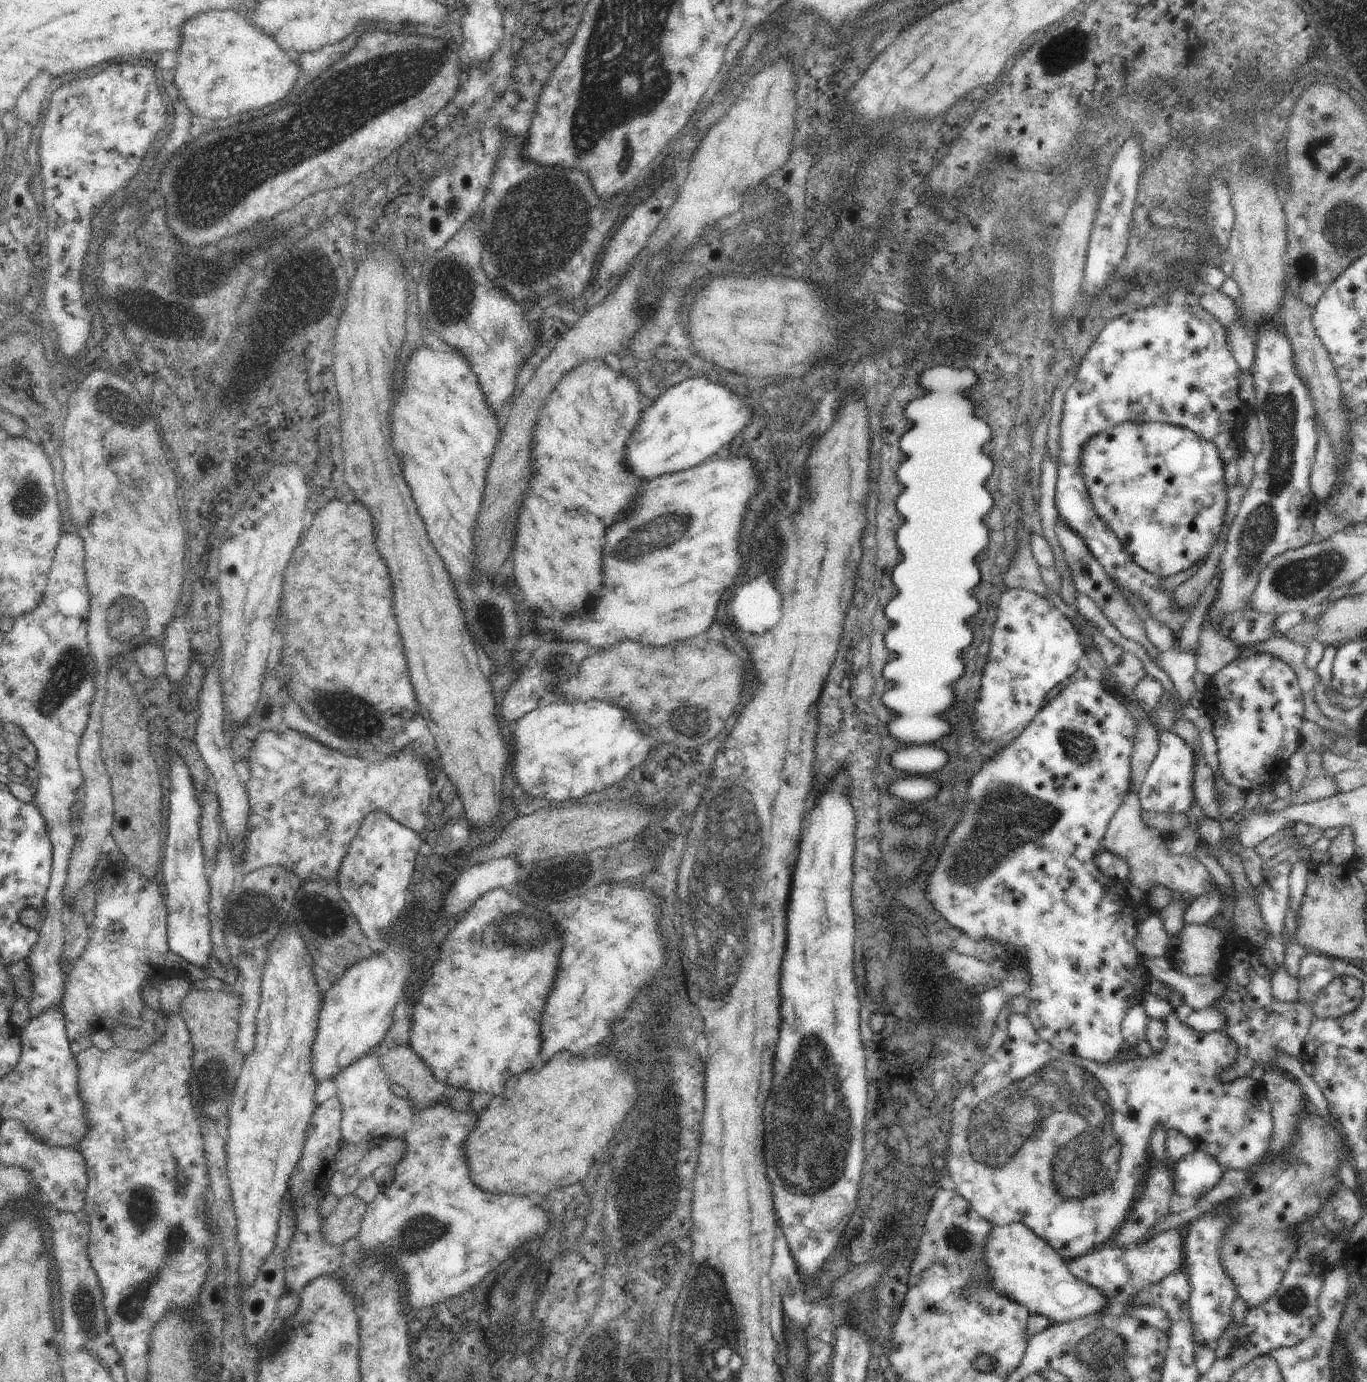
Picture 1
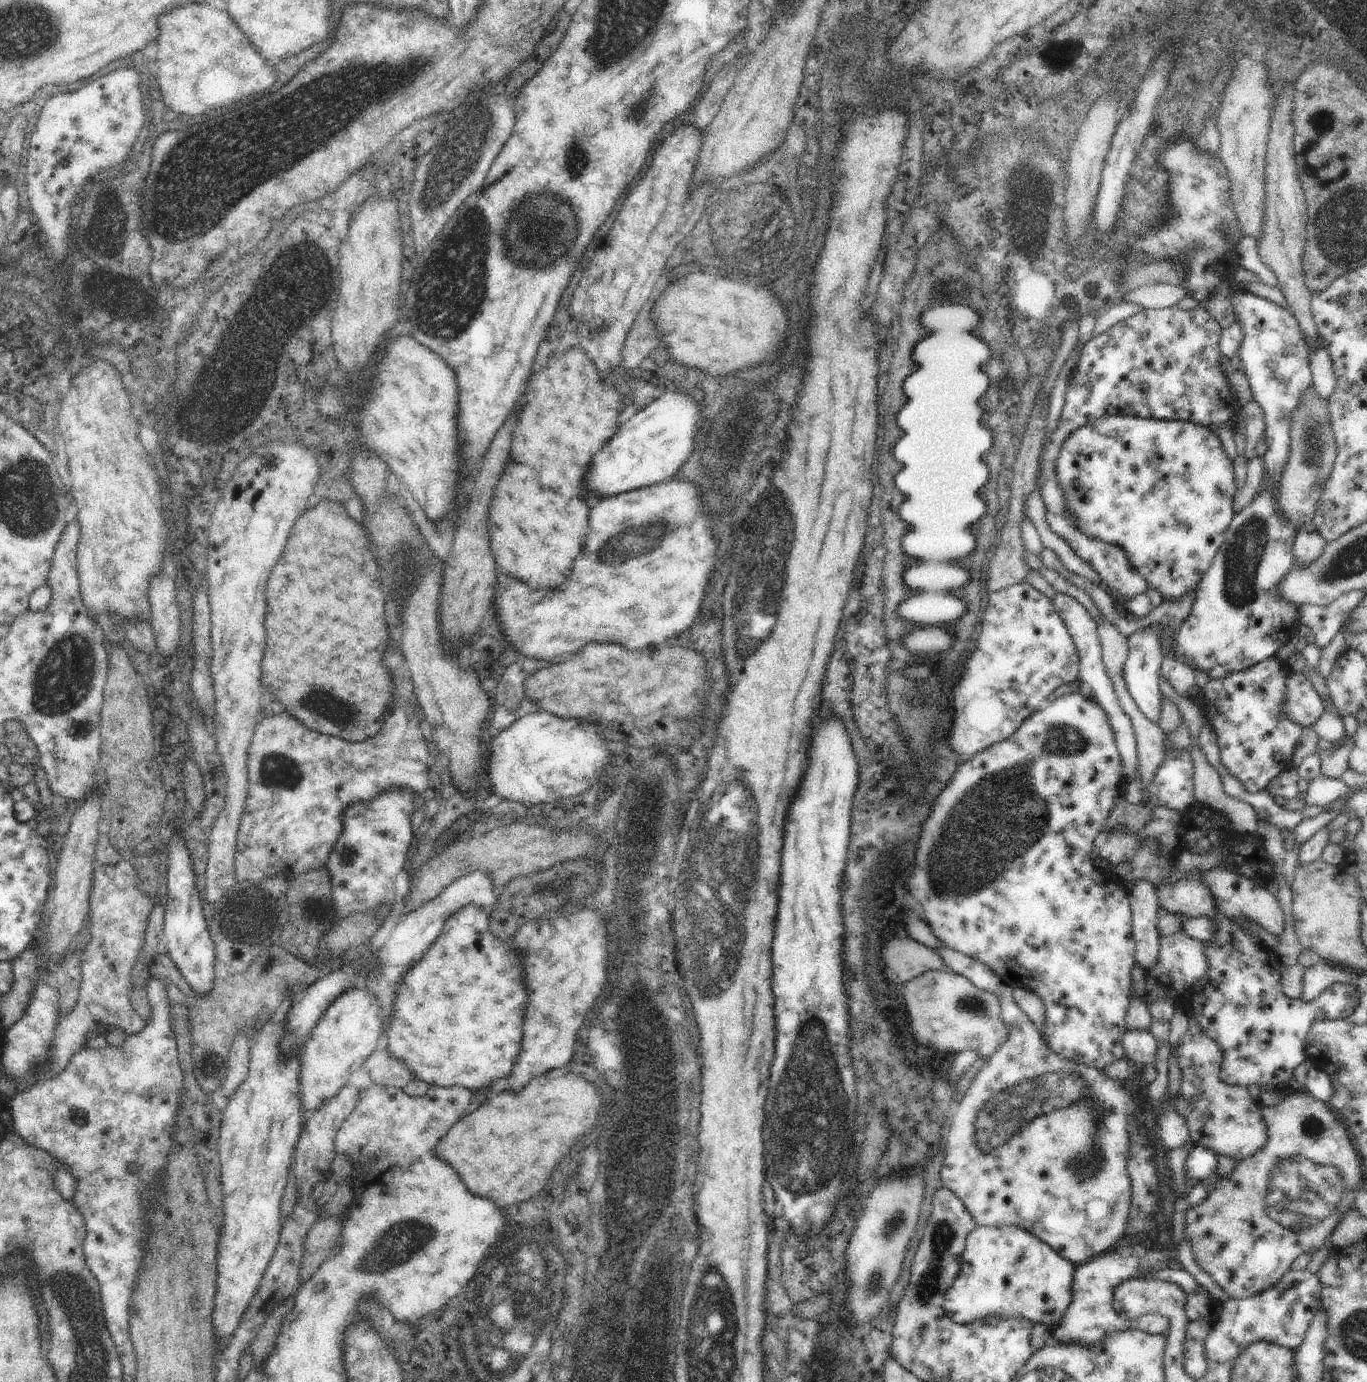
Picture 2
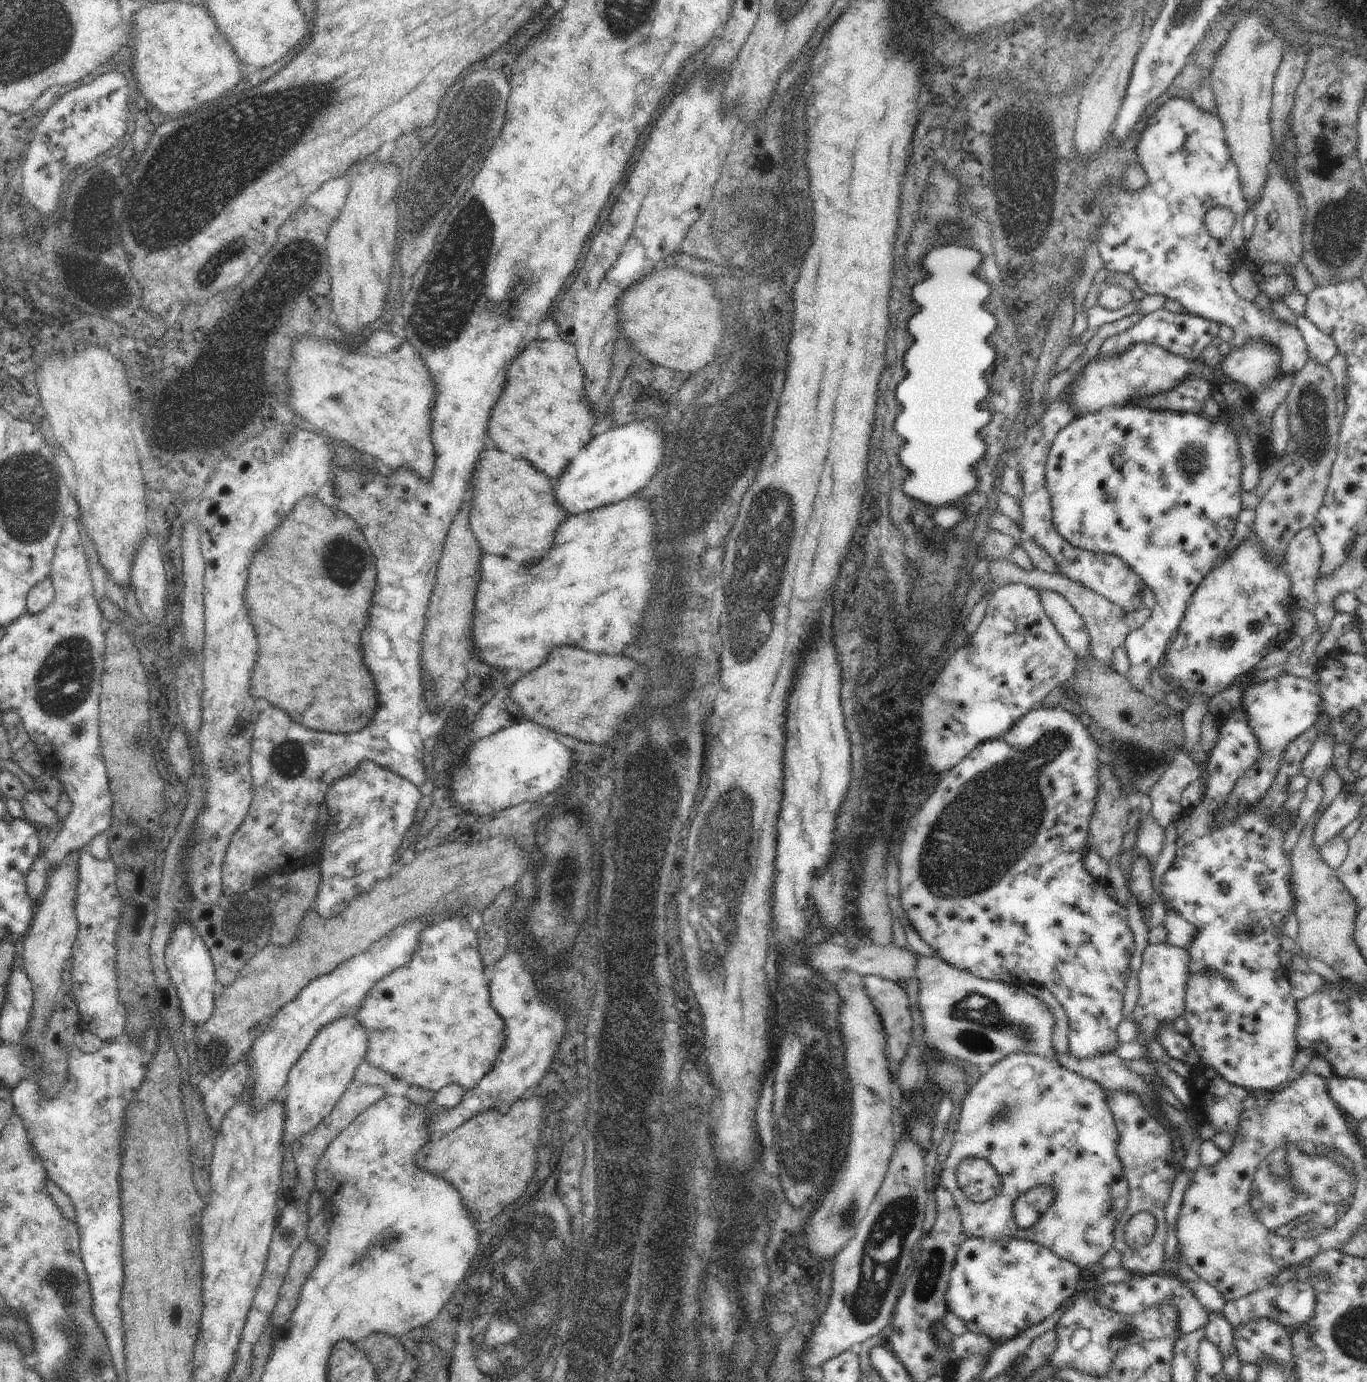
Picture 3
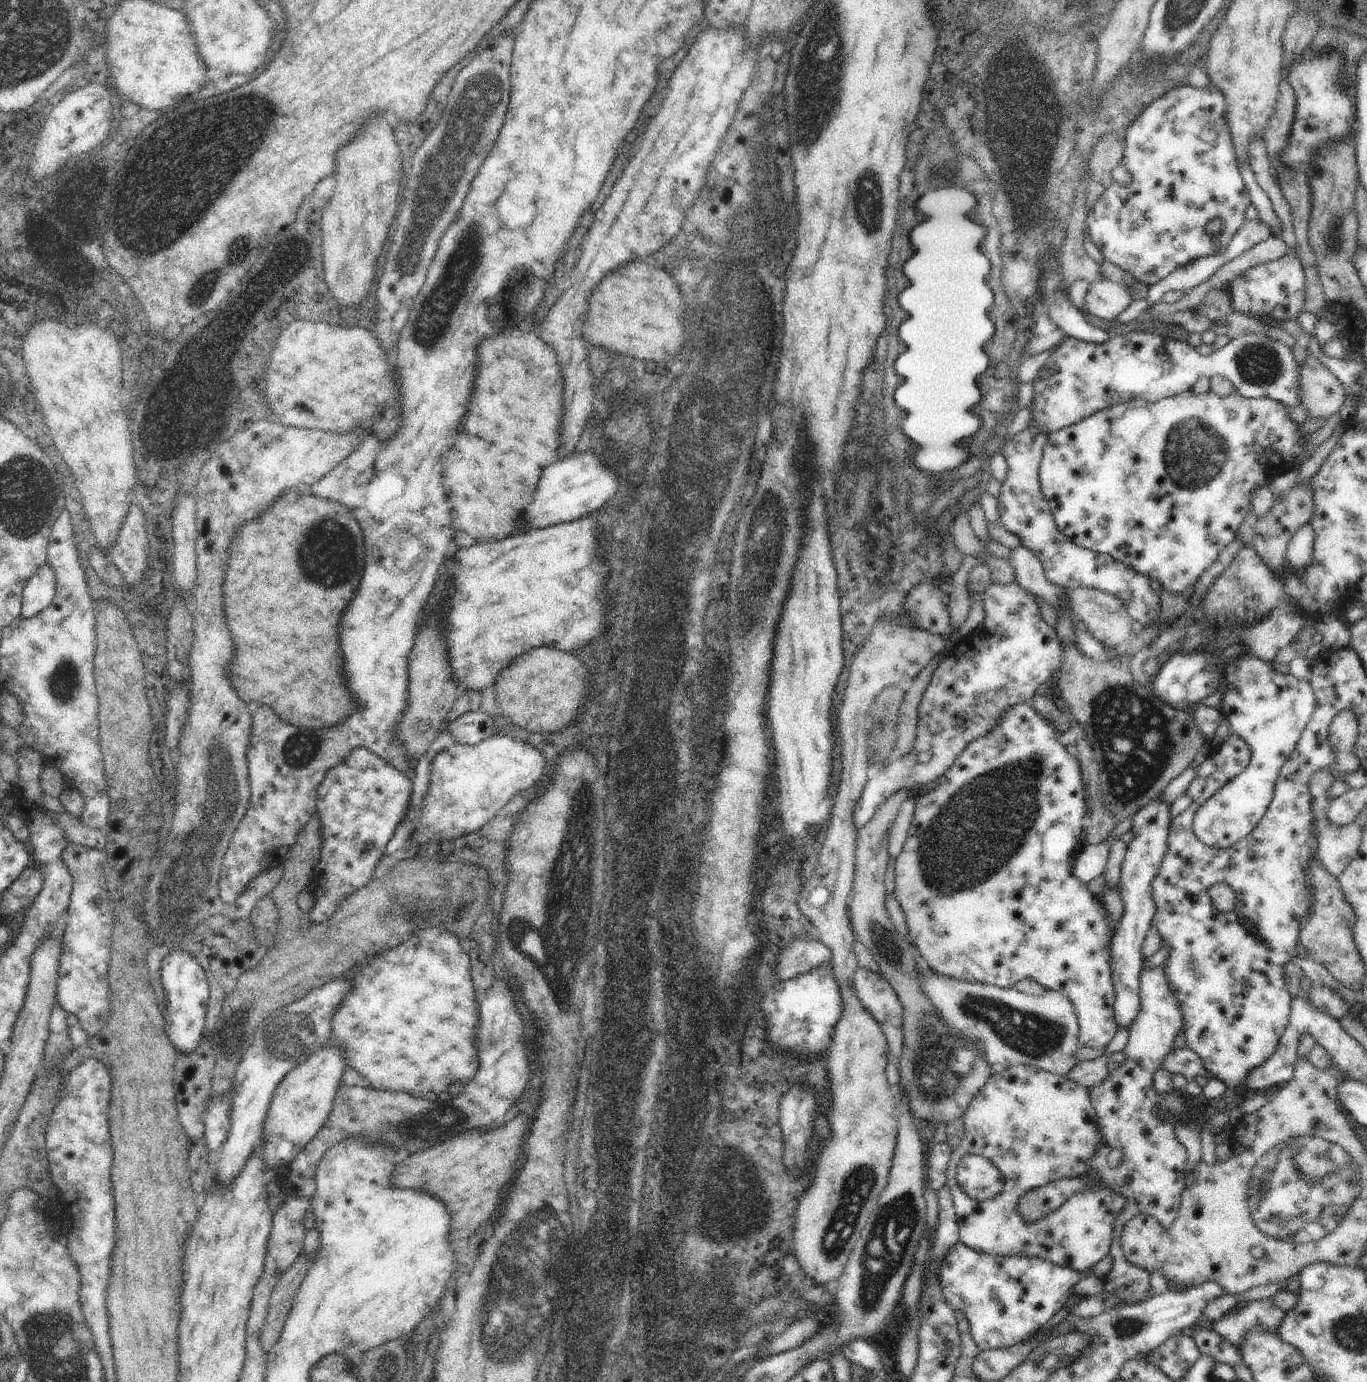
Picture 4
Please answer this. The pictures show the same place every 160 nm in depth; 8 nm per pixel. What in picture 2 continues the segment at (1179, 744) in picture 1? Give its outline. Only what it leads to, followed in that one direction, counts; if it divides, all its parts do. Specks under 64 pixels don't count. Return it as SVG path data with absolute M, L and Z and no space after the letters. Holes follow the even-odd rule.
M1154 623L1138 629L1127 638L1129 653L1123 668L1123 677L1133 701L1142 714L1156 724L1159 722L1161 713L1162 694L1158 684L1160 684L1161 669L1165 658L1161 647L1161 624ZM1189 748L1165 753L1162 766L1149 786L1151 808L1165 806L1173 811L1186 811L1197 802L1194 796L1194 767Z

